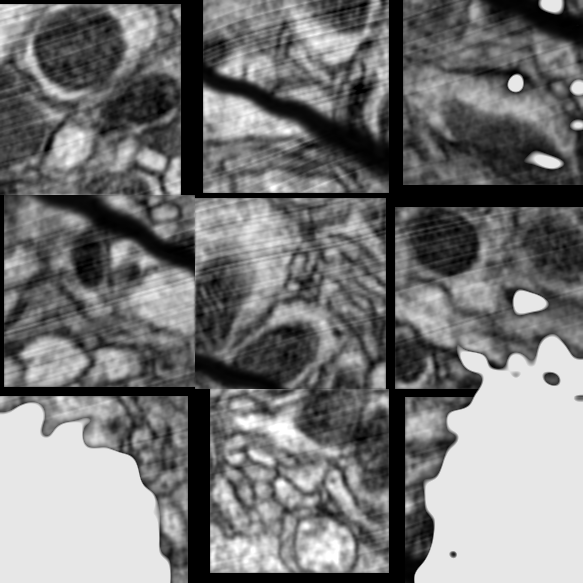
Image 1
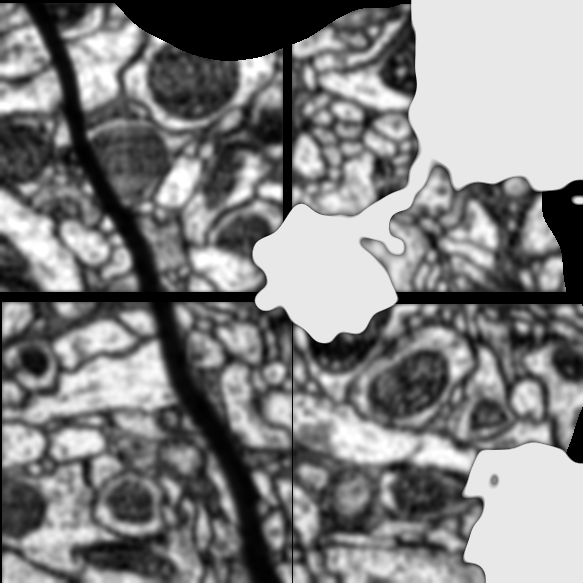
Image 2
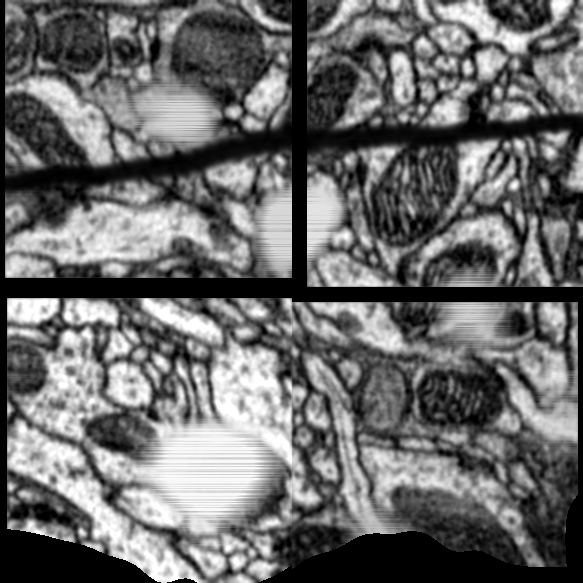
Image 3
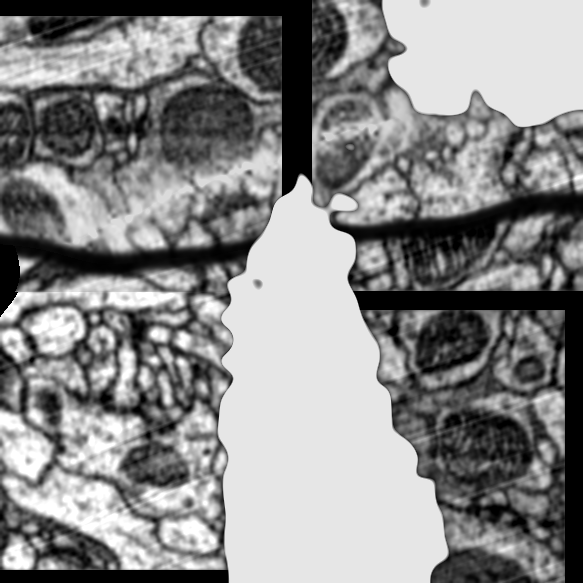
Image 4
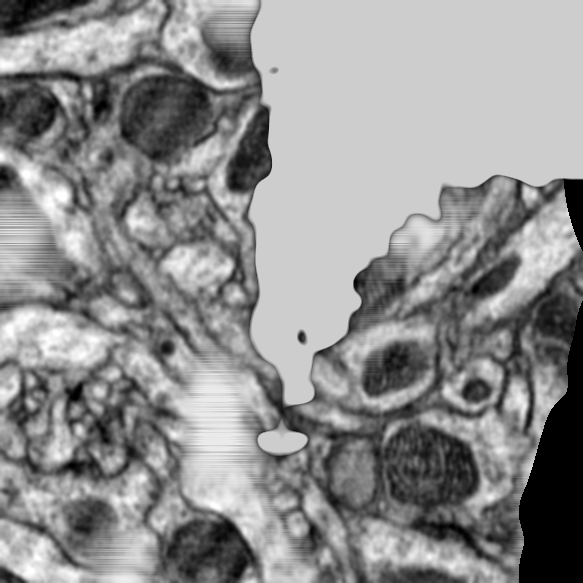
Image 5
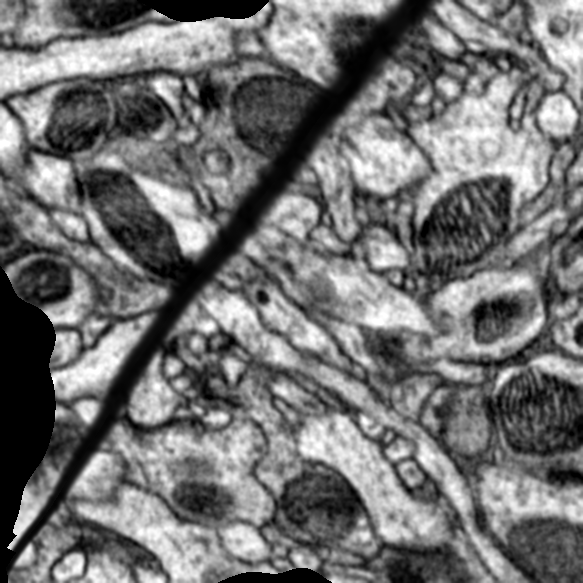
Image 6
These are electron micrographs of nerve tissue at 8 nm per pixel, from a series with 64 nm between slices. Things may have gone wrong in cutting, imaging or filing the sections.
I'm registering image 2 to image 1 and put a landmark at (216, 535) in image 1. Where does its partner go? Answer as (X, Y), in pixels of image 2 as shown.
(304, 197)

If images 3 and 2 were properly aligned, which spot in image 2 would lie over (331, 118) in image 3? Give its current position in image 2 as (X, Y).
(228, 195)

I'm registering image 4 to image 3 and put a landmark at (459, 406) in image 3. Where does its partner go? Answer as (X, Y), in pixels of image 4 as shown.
(484, 456)

